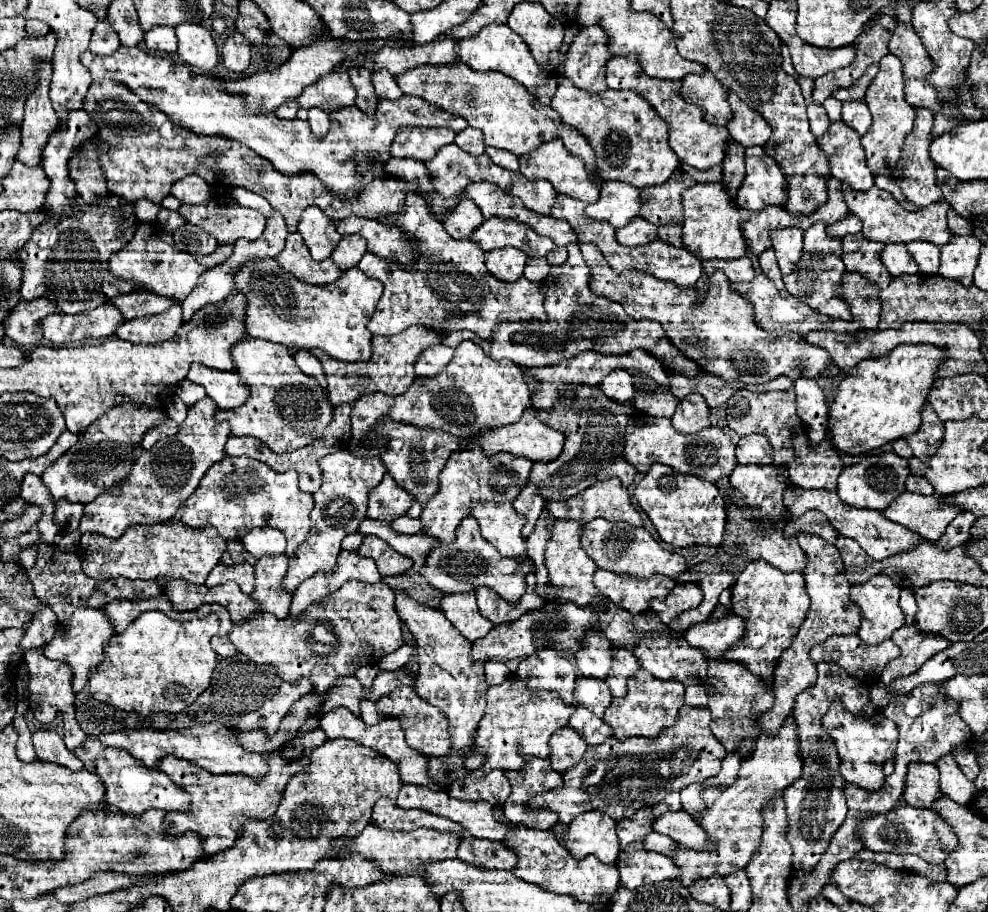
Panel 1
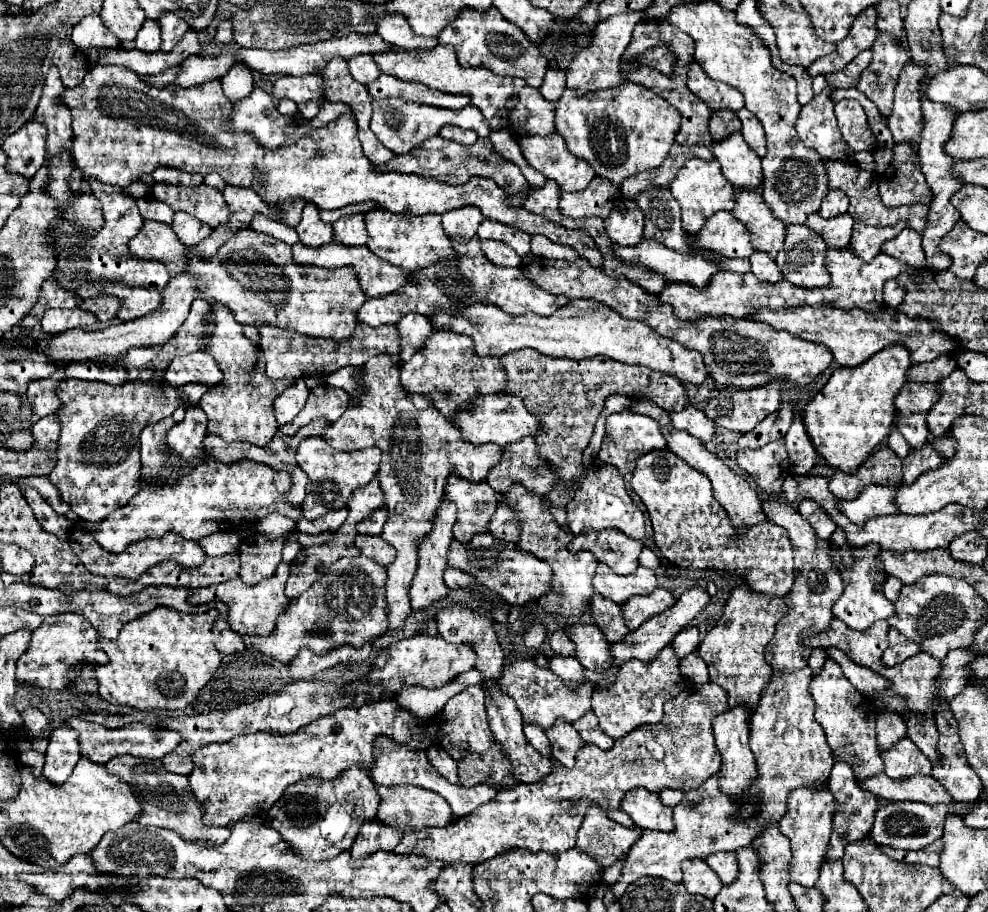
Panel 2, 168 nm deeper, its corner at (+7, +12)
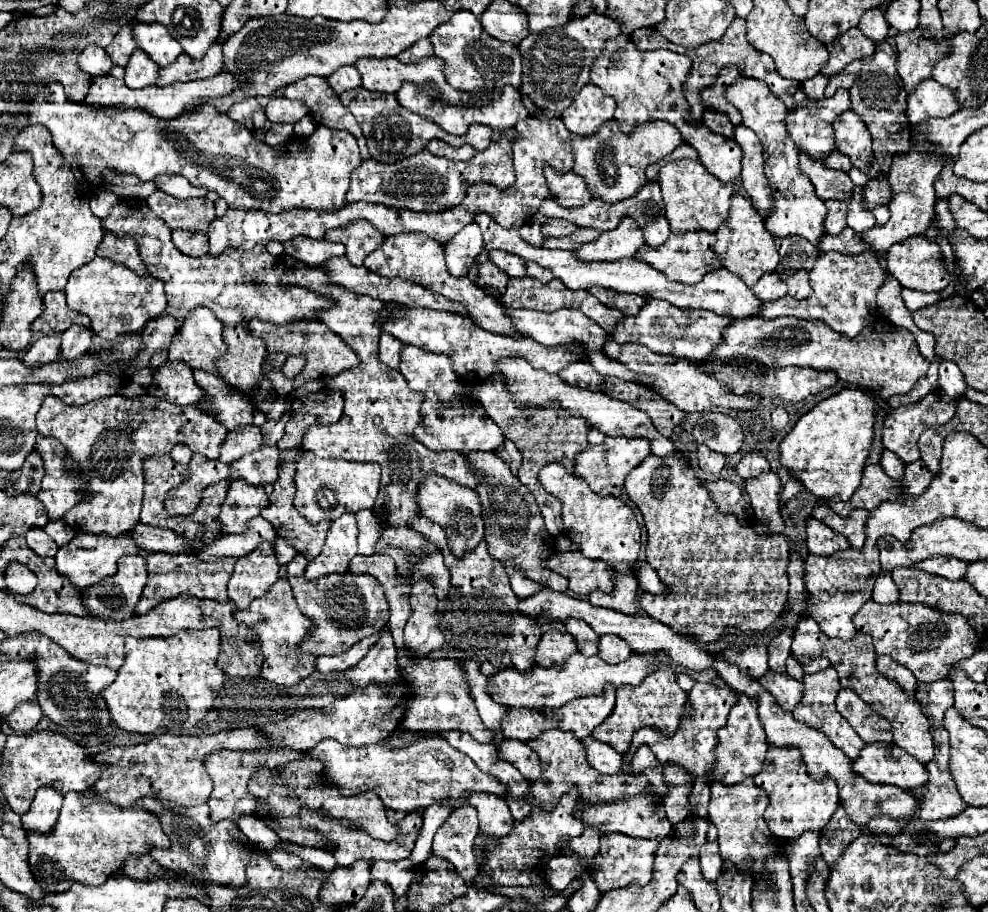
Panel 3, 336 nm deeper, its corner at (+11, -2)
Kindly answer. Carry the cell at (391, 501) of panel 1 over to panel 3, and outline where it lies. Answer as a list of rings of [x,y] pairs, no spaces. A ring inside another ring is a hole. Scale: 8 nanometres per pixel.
[[[342,515],[336,521],[332,521],[322,553],[306,567],[306,579],[314,581],[322,575],[346,573],[350,559],[358,555],[356,535],[358,527],[354,515]]]

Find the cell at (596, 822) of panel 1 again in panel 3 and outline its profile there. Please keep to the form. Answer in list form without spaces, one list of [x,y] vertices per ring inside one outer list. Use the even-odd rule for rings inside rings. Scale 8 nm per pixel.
[[[604,835],[600,839],[600,853],[594,857],[604,871],[596,875],[596,887],[600,893],[628,887],[628,885],[646,885],[652,879],[652,869],[654,869],[654,857],[658,851],[658,841],[650,839],[632,839],[626,835]]]

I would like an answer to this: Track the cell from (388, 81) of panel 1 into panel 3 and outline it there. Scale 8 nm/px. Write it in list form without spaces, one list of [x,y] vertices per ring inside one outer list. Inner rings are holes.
[[[352,65],[340,67],[340,69],[334,71],[330,77],[326,77],[326,81],[328,81],[330,89],[332,89],[334,93],[338,93],[338,95],[340,95],[340,91],[348,91],[348,89],[360,87],[360,75],[358,75],[356,67],[352,67]]]

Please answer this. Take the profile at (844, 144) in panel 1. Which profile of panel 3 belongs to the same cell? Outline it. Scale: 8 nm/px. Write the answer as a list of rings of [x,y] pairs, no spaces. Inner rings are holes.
[[[846,89],[836,91],[836,95],[830,97],[830,99],[826,99],[826,97],[820,99],[820,101],[808,99],[808,103],[806,103],[804,107],[798,107],[798,109],[788,111],[788,115],[786,115],[786,129],[788,129],[790,137],[794,139],[794,143],[796,143],[806,155],[810,155],[812,159],[824,161],[824,159],[836,149],[832,123],[834,123],[834,119],[836,119],[840,113],[844,113],[844,111],[848,111],[848,109],[850,109],[850,97],[848,97],[848,91],[846,91]]]

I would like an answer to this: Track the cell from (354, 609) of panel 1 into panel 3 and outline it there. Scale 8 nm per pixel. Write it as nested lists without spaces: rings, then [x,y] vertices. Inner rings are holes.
[[[296,555],[292,563],[287,565],[287,579],[292,585],[297,605],[302,613],[312,617],[312,623],[314,623],[310,639],[304,643],[304,647],[300,647],[300,651],[316,653],[316,655],[340,655],[360,639],[370,637],[372,633],[378,633],[382,627],[388,625],[388,615],[390,615],[388,601],[382,585],[374,577],[352,575],[352,573],[330,575],[330,577],[312,581],[312,589],[306,589],[308,581],[304,581],[304,569],[306,569],[306,561],[302,559],[302,555]],[[328,611],[332,613],[332,617],[328,615]]]

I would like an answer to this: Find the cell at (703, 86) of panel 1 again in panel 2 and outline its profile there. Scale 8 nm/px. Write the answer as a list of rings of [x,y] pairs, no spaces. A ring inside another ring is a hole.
[[[692,61],[690,69],[688,69],[688,89],[694,95],[698,95],[712,111],[720,111],[720,109],[740,111],[744,107],[742,95],[734,87],[724,85],[722,81],[710,79],[702,71],[698,61]]]

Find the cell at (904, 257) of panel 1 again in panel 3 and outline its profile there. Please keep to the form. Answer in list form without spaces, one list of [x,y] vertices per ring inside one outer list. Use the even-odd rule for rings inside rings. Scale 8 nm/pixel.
[[[922,235],[910,237],[910,239],[896,243],[888,249],[888,271],[898,279],[898,283],[902,287],[924,291],[924,293],[930,293],[930,291],[940,293],[950,283],[950,273],[946,271],[940,245],[922,237]]]

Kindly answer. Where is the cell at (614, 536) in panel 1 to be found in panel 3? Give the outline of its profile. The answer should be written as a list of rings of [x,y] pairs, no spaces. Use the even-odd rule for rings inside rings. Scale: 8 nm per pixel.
[[[554,553],[544,561],[544,567],[550,571],[562,575],[568,579],[568,589],[574,595],[586,597],[592,591],[600,589],[604,593],[612,591],[612,569],[608,569],[608,563],[600,559],[586,559],[580,553]]]

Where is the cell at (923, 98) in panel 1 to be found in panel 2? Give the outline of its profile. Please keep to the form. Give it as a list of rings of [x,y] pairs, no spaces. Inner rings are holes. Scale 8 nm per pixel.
[[[880,33],[876,43],[872,45],[872,53],[872,63],[862,73],[858,89],[878,105],[882,115],[888,115],[888,107],[892,107],[898,73],[908,63],[908,51],[886,33]],[[876,85],[880,85],[880,91],[876,89]]]

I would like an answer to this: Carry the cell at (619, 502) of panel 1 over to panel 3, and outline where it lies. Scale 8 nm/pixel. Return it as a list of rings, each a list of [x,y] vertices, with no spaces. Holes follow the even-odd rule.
[[[558,463],[542,467],[538,479],[547,492],[560,499],[564,533],[580,545],[588,559],[604,559],[608,563],[636,563],[640,553],[640,525],[634,511],[618,497],[596,497],[590,487]]]

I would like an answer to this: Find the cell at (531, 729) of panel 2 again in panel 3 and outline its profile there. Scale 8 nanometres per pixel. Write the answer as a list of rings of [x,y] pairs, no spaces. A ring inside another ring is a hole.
[[[506,739],[496,749],[496,755],[498,755],[498,759],[514,765],[524,775],[524,779],[536,779],[540,775],[540,765],[536,763],[536,753],[524,741]]]

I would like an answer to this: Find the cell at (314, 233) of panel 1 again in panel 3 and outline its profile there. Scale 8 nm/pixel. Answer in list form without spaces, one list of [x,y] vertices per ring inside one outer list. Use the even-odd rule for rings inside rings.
[[[298,235],[296,239],[290,239],[288,243],[284,243],[284,253],[288,257],[302,261],[302,263],[322,265],[330,257],[346,255],[346,247],[342,243],[330,243],[326,239],[316,241],[316,239],[308,239],[304,235]]]

